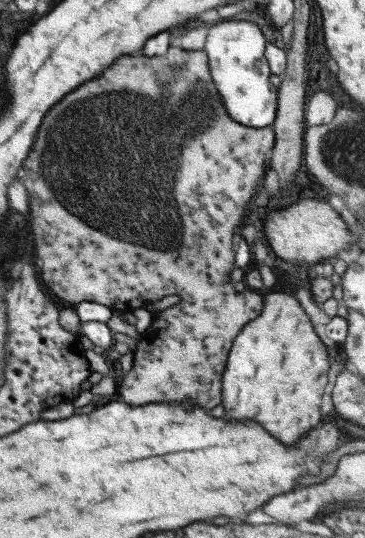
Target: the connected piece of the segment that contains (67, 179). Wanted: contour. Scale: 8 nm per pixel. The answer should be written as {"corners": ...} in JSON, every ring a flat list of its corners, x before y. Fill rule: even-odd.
{"corners":[[177,44,166,50,166,54,162,56,138,56,124,55,112,65,106,67,102,75,98,74,94,78,84,81,82,85,76,87,72,92,62,97,60,101,50,108,50,111,44,115,42,124,38,127,36,140,28,157,24,159,23,168,20,168,18,175,21,184,27,188,29,196,29,212,28,217,32,218,32,228,36,234,36,254,42,260,42,280,50,286,53,294,67,300,72,304,79,302,95,302,103,304,113,311,126,313,132,312,137,308,145,307,148,303,162,300,164,296,177,294,180,296,180,302,163,310,164,312,178,312,178,332,158,332,158,342,140,341,137,343,133,355,132,369,128,371,119,383,120,396,124,402,134,404,134,406,142,406,142,404,150,404,150,402,168,402,170,400,184,400,184,398,194,398,198,400,198,404,202,408,214,408,220,404,220,392,222,392,222,375,226,369,227,360,231,346,238,333,250,322,254,320,260,312,262,312,262,296,252,292,252,290,244,290,244,292,234,292,232,284,230,284,230,270,234,268,234,252,232,252,232,232,236,228,236,224,240,224,246,204,252,198,260,178,264,176,264,156,266,152,272,150,275,145,275,132,273,126,264,128,250,128,244,124,238,124,232,120,232,116,228,116,225,112,222,98,212,82,210,70,208,70,208,56,203,50,184,50],[190,152,196,152,198,158,200,154,204,154,206,158,212,158,216,162,234,162,242,164,244,172,224,172,216,178,220,180,212,180,212,182,224,182,222,186,226,188,192,188,192,170,190,166],[170,160,180,166,182,170,172,170,170,168],[204,196,214,196,216,202,220,204,206,204],[186,220,192,220,196,224,196,228,200,228,202,232,202,240,196,240,196,230,186,230]]}

